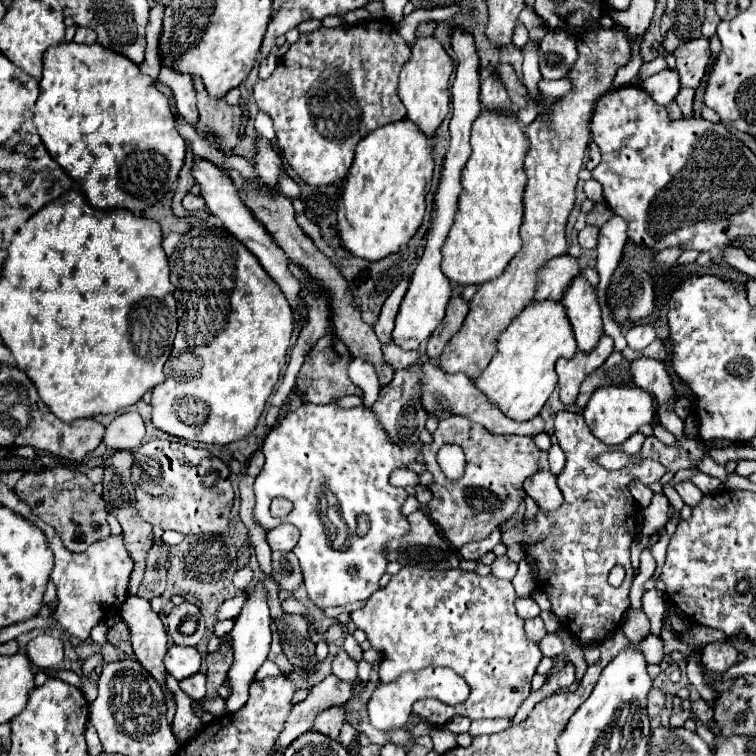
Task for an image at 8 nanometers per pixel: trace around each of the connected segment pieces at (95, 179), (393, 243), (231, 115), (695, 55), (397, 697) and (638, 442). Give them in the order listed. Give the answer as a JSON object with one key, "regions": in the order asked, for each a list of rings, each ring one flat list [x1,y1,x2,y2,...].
{"regions":[[[62,42,46,50,40,96,34,106,34,126,50,156,80,182,86,200,100,210,126,208,134,214,142,214,162,200,184,164,186,142,176,132,168,98,158,92,152,78,142,74,130,58,102,48,98,42]],[[408,118,386,124,356,146,356,156,344,180,342,202,337,210,338,232,342,244,358,258,380,260,394,252,416,234,426,212,426,186,432,180,432,146,422,130]],[[194,76,194,88,198,94,198,112,200,112,196,132,204,136,208,130,212,130,218,136,218,144,222,144,222,148,234,148,238,142,238,130,242,118,240,108,230,106,226,98,212,98,210,94,206,94,200,76]],[[698,38,682,44,682,48,674,50,676,70,680,74,680,82,684,88,696,90,706,76,710,64,710,44,708,38]],[[428,668,426,672,420,674,404,674,400,676,396,682,390,684,380,684,370,702,368,702,368,714,370,714,370,722,374,728,378,730,394,730,394,728,406,728,408,718,412,714,412,704,416,700,422,698,433,697,437,698,448,705,456,705,464,702,468,698,468,686,466,682,450,668]],[[636,432,634,436,630,436,630,440,626,440,626,444,614,446,614,450,622,450,622,452,640,452,644,440,646,440,646,436,640,434,640,432]]]}

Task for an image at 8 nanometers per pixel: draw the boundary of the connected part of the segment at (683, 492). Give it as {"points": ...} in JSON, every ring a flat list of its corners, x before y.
{"points":[[686,480,686,482,680,482,680,484,676,484,674,486,676,490,678,490,678,494,682,496,682,500,688,504,688,506,696,506,700,500,702,500,702,490,700,488,696,488,690,480]]}

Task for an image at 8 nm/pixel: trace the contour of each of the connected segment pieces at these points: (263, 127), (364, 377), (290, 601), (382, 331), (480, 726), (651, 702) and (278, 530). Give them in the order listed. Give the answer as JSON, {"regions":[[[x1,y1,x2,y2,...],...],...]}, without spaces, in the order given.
{"regions":[[[259,110,255,119,254,126,255,130,259,134,262,134,261,136,271,141,272,144,277,145,277,142,275,142,277,140,276,133,273,128,273,122,272,119,270,119,270,116,268,116,268,114,262,112,262,110]],[[352,358,350,368,348,368,348,376,350,376,350,380,358,388,362,388,362,392,364,392,364,404,366,406,370,406,370,404,374,404,378,400,382,386,378,382,374,366,368,360,364,360,364,358]],[[293,595,287,597,281,604,282,609,289,614,306,614,305,606,302,602,297,601]],[[408,280,400,282,400,284,394,288,394,292,388,296,388,300,384,302,384,306,382,306,382,312,380,312,378,322,376,322,376,326,374,326,374,332,376,332,376,336,378,336,378,340,380,340,382,344,390,344,390,342,392,342,394,318,396,318,396,312,398,312,398,308,400,308,400,302,402,302,402,298,404,298,406,288,408,288]],[[496,718,496,720,476,720,472,722,468,734,472,738,482,736,482,734,496,734,502,730,508,730,512,726,512,718]],[[652,688,650,696,648,696,648,712,652,718,664,710,664,702,666,702,666,694,660,688]],[[280,524,268,532,268,544,272,550,288,552,296,546,298,536,300,536,298,528,294,528,292,524]]]}

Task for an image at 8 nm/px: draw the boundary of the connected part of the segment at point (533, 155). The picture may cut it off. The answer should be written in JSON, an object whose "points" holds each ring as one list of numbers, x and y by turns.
{"points":[[602,28,602,32,592,32,590,36,580,36,578,38,578,52,580,58,574,64,574,68,570,70,572,82,574,82,574,92,570,92,570,96,560,98,558,102,552,104,552,112,550,114,540,114,530,126,524,128,528,140,530,140,530,150,526,154,526,176,528,176,528,184,526,184,526,192,524,192,524,224,520,228,520,236,522,236,522,250,512,258,510,266,504,270,504,274,496,280,484,282,478,292,474,294,474,298,470,300,470,312,464,320,464,326,460,328,460,332,446,344,442,356,440,356,440,370,446,374,456,374,462,372,466,374,470,380,476,380,482,370,490,364,492,356,498,350,498,336,512,324,512,320,534,300,534,292,538,286,538,270,550,262,556,256,562,256,568,252,568,242,566,242,566,224,568,224,568,216,574,208,574,200,576,200,576,184,578,184,578,172,582,170,584,164,584,154,590,142,590,120,592,120,592,112,596,102,610,92,612,88,612,80,616,76,616,70,620,66,624,66,630,58,632,58,632,50,630,44,626,40,626,36,622,36,622,32,614,32,610,28]]}

